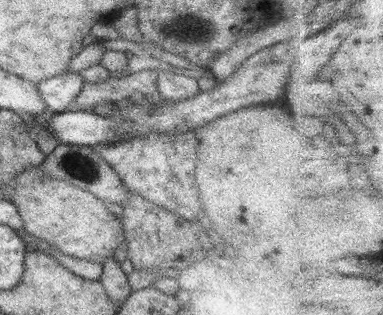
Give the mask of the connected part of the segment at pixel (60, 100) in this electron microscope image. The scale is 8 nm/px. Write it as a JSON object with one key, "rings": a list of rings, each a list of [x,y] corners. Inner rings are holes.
{"rings":[[[65,72],[41,80],[35,84],[39,97],[43,101],[47,113],[67,111],[67,106],[75,100],[81,91],[84,81],[78,73]]]}

